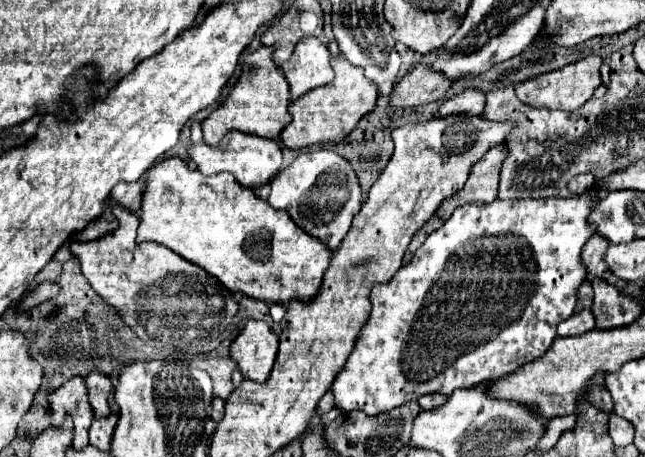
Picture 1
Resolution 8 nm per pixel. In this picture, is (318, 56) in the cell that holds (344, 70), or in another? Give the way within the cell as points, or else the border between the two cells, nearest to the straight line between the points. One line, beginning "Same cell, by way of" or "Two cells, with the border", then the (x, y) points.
Two cells, with the border (304, 94), (310, 92), (311, 90), (314, 90), (315, 88), (325, 86), (325, 84), (330, 84), (333, 81), (334, 70), (330, 64), (332, 57)

